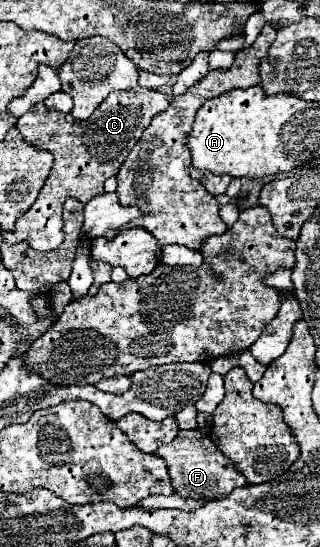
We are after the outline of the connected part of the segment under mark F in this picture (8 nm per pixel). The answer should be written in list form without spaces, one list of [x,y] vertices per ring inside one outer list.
[[[197,430],[179,432],[173,442],[169,442],[167,446],[161,446],[161,450],[157,450],[155,454],[165,460],[169,478],[171,478],[171,486],[173,486],[175,494],[179,494],[183,498],[195,498],[195,500],[203,500],[203,502],[219,500],[219,498],[229,496],[235,488],[241,488],[247,484],[245,476],[241,472],[237,472],[235,466],[229,462],[229,458],[225,458],[217,450],[217,446],[211,442],[211,438]]]

